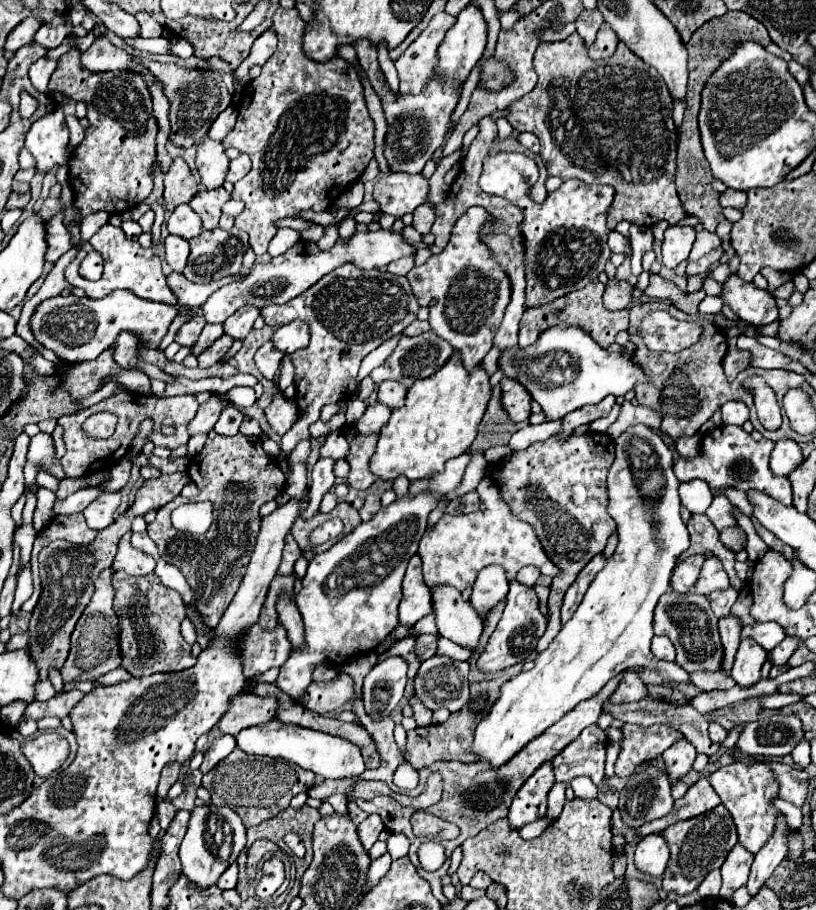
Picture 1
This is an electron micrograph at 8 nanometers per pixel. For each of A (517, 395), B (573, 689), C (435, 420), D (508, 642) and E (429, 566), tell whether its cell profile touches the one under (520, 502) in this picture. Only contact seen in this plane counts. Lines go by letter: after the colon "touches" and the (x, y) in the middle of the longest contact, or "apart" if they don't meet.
A: apart
B: touches (606, 489)
C: apart
D: touches (543, 633)
E: touches (525, 522)

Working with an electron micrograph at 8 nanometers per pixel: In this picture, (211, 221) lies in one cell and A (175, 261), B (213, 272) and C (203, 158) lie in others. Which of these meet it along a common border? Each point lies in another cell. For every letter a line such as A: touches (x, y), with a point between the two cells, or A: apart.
A: apart
B: touches (210, 229)
C: touches (210, 188)

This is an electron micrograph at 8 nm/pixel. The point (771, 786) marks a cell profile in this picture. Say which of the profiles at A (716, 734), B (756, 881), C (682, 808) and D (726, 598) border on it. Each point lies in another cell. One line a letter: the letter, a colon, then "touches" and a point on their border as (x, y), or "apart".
A: apart
B: touches (772, 834)
C: touches (714, 789)
D: apart

